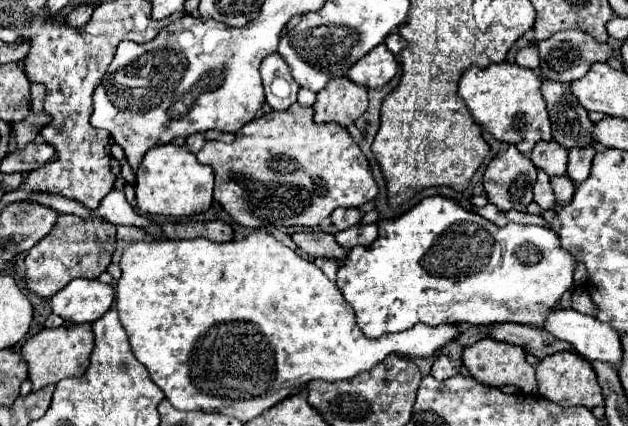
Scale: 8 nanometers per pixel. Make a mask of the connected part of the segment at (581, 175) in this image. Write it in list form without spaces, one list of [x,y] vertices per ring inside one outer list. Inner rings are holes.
[[[573,147],[569,149],[569,163],[567,163],[567,175],[573,183],[581,183],[589,177],[589,169],[591,169],[591,161],[595,155],[595,147]]]

